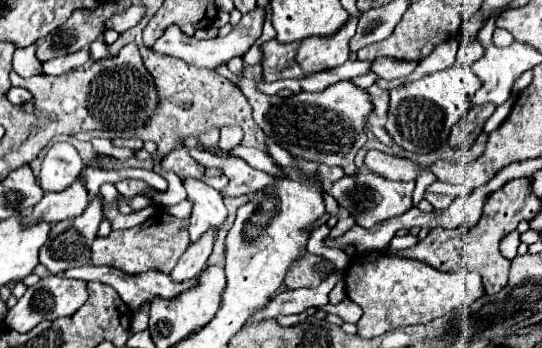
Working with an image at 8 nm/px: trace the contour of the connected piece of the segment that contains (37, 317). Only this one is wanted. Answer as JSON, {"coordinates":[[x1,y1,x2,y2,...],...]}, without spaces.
{"coordinates":[[62,276,42,278,18,300,18,320,24,320,22,330,28,332,42,320,70,316,86,302,86,298,88,282,84,280,68,280]]}

